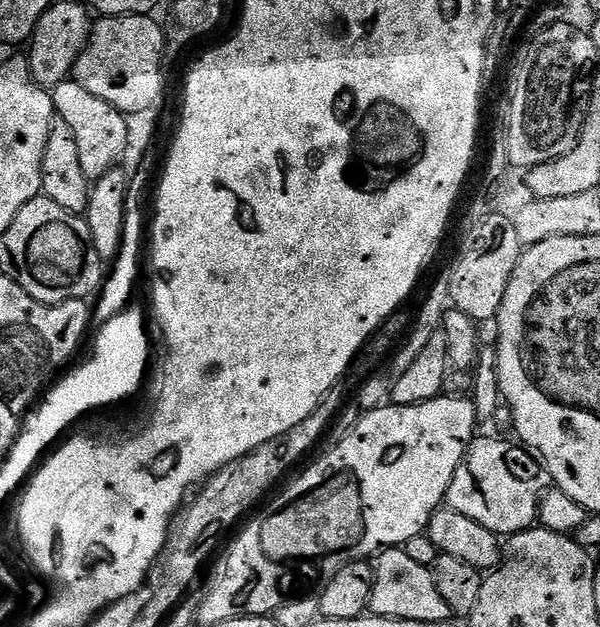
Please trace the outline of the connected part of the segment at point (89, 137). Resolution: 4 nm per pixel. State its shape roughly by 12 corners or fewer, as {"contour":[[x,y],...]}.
{"contour":[[83,84],[52,87],[91,180],[114,173],[127,148],[125,115]]}

